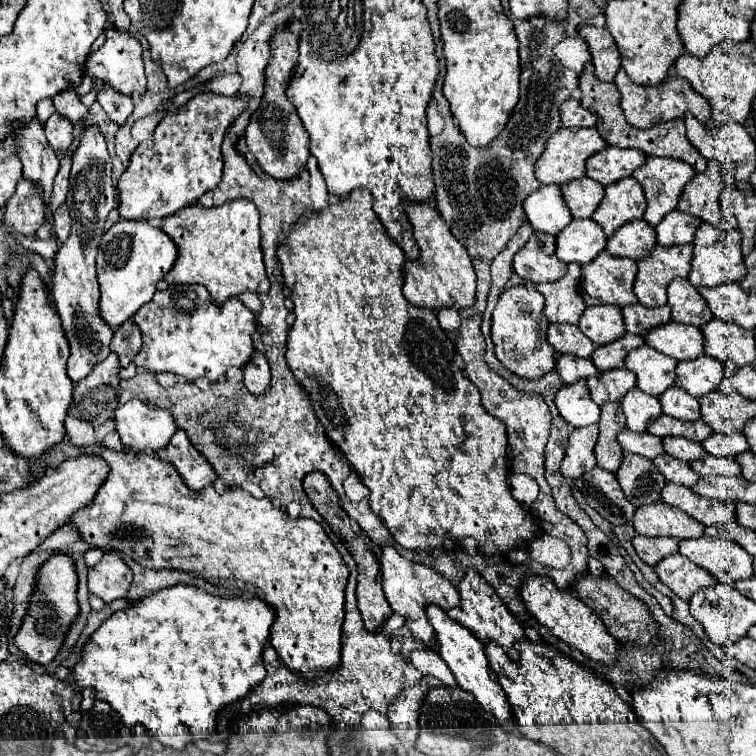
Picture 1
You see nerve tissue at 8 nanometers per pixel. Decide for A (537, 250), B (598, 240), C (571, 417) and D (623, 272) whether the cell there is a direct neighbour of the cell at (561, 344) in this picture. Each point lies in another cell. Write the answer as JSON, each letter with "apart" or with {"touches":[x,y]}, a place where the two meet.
{"A":"apart","B":"apart","C":"apart","D":"apart"}

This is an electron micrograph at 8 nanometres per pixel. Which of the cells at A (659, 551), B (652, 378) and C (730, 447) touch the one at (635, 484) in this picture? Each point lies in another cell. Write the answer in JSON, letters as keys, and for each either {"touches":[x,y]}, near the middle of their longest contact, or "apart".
{"A":"apart","B":"apart","C":"apart"}

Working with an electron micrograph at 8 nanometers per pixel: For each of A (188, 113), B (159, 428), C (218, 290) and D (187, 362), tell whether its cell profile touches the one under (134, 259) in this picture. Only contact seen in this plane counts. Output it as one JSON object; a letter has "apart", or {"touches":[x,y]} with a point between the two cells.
{"A":{"touches":[139,220]},"B":"apart","C":{"touches":[173,244]},"D":{"touches":[143,305]}}

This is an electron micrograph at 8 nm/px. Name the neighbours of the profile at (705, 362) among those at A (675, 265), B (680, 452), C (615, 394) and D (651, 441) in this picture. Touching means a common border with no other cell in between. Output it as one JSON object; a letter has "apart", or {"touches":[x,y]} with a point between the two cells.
{"A":"apart","B":"apart","C":"apart","D":"apart"}

